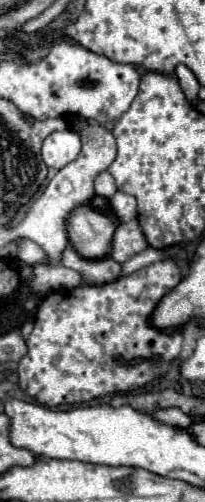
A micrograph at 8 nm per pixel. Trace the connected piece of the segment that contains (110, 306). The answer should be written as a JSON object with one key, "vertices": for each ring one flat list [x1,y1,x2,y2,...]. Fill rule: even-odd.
{"vertices":[[175,262,149,264,103,286,77,286,67,296,51,292,37,308,27,354,19,360,19,386,41,406,83,404,105,394,143,388,163,376,181,352,183,336,163,334,149,326,149,316,165,292,177,286,181,270],[133,358,143,362,133,364]]}

